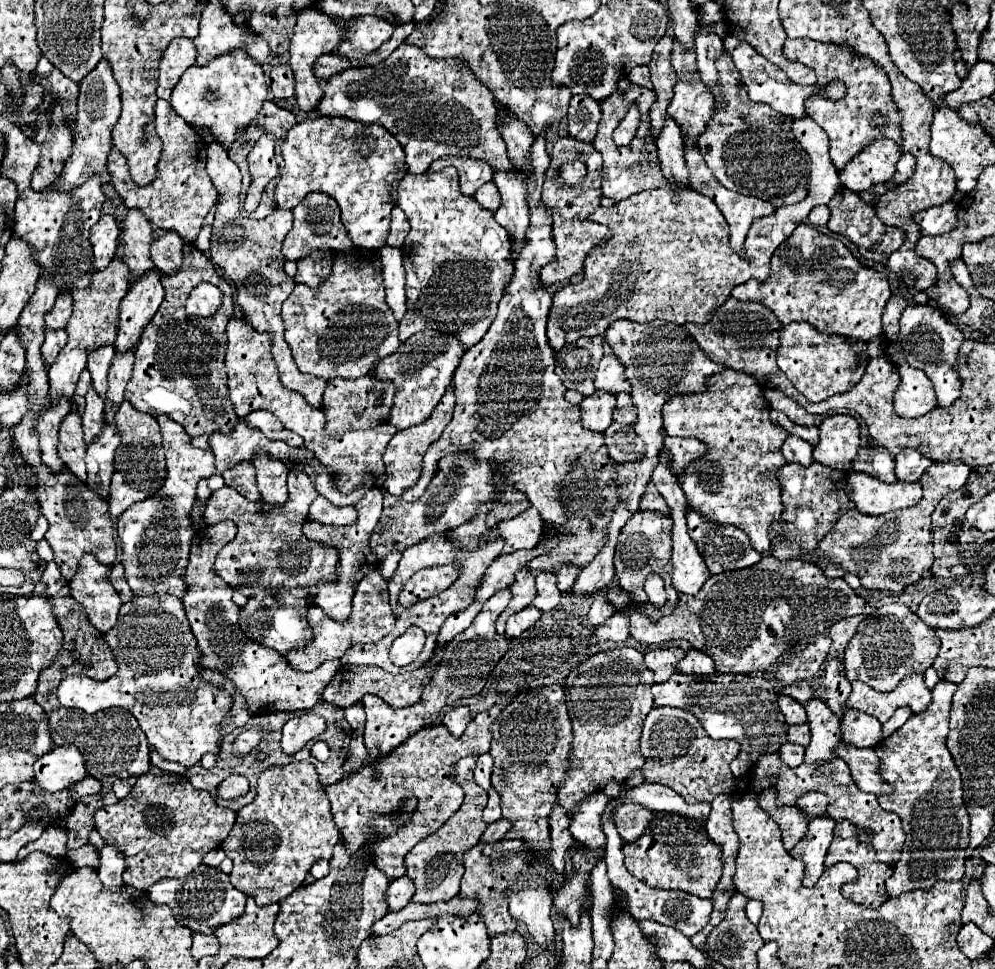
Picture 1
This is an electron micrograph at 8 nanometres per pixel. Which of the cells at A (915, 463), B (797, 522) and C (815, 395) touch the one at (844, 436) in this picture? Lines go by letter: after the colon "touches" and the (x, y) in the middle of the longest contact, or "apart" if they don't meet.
A: apart
B: touches (830, 467)
C: apart

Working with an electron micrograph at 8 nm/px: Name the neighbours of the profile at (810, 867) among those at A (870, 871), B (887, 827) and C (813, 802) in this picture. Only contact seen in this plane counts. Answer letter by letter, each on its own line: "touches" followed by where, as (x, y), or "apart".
A: touches (829, 844)
B: touches (831, 818)
C: touches (818, 816)

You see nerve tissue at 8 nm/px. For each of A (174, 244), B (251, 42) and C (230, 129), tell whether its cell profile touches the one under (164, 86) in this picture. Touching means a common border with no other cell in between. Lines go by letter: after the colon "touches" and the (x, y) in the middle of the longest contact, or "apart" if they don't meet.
A: apart
B: touches (196, 51)
C: touches (179, 80)

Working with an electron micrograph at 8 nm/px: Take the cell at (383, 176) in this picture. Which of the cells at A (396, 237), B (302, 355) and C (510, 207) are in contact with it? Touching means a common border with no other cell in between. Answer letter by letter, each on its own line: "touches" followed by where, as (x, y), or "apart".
A: touches (390, 224)
B: touches (365, 248)
C: apart

